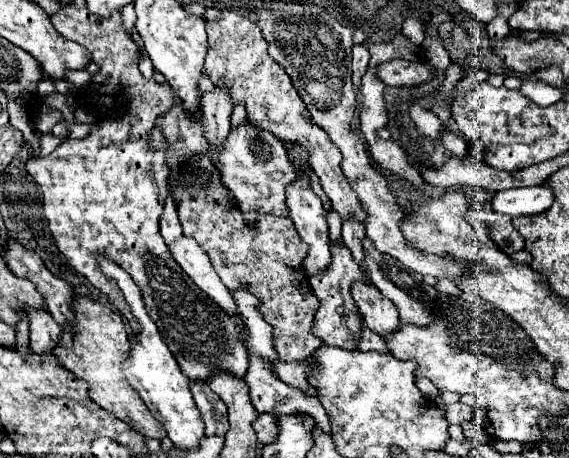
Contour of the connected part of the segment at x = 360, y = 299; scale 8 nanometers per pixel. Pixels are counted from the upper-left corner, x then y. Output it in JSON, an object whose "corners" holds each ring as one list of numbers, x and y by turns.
{"corners":[[362,280,352,284,352,298,358,304,364,324,372,332,376,332,378,336,396,332,396,328,400,326,398,310,386,296,382,296,376,286,366,286]]}

